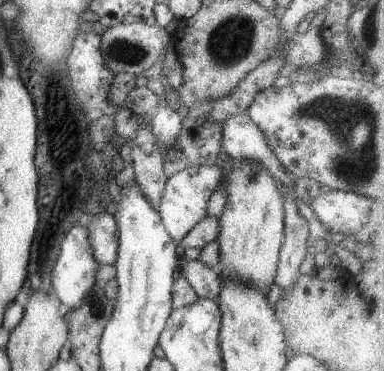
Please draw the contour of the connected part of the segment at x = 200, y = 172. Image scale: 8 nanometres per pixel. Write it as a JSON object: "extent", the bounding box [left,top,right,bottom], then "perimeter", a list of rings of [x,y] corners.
{"extent":[157,163,225,243],"perimeter":[[[219,163],[212,165],[191,165],[173,173],[165,181],[157,212],[166,233],[178,243],[193,225],[196,225],[206,213],[208,198],[218,184],[223,183],[225,169]]]}

